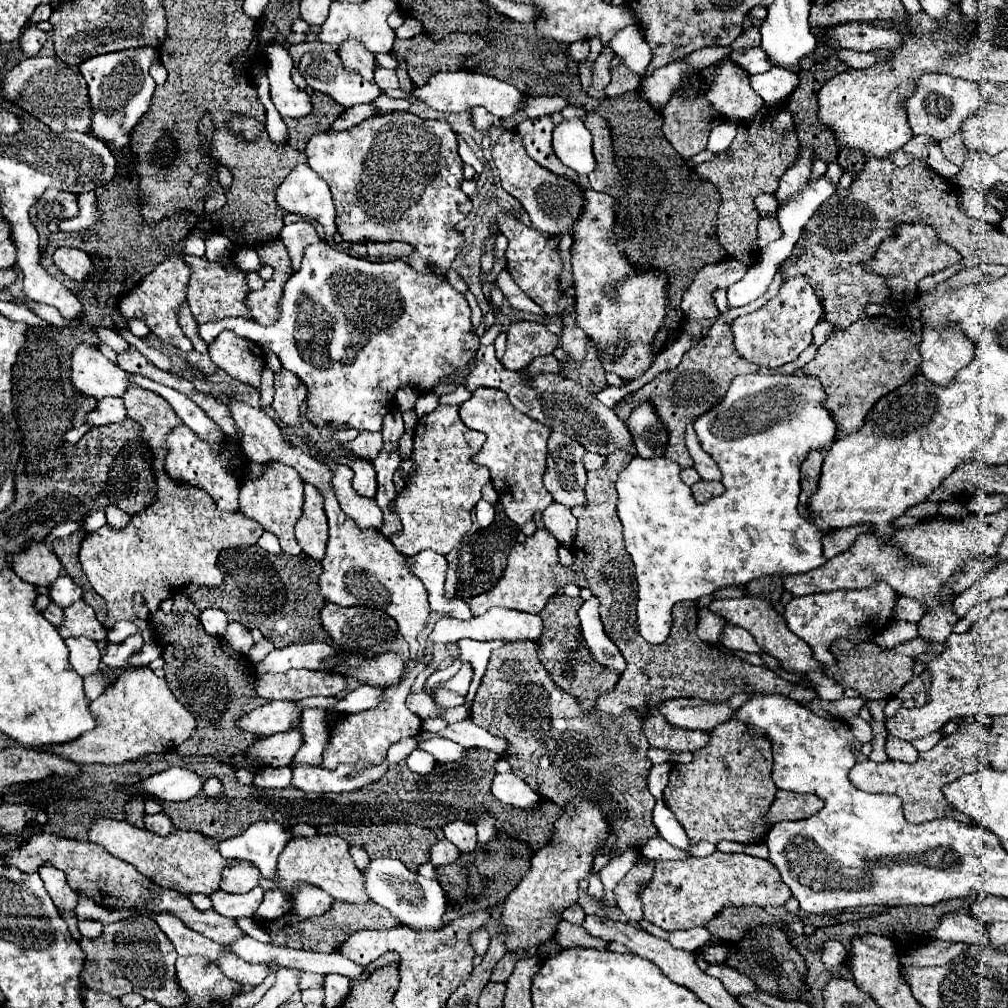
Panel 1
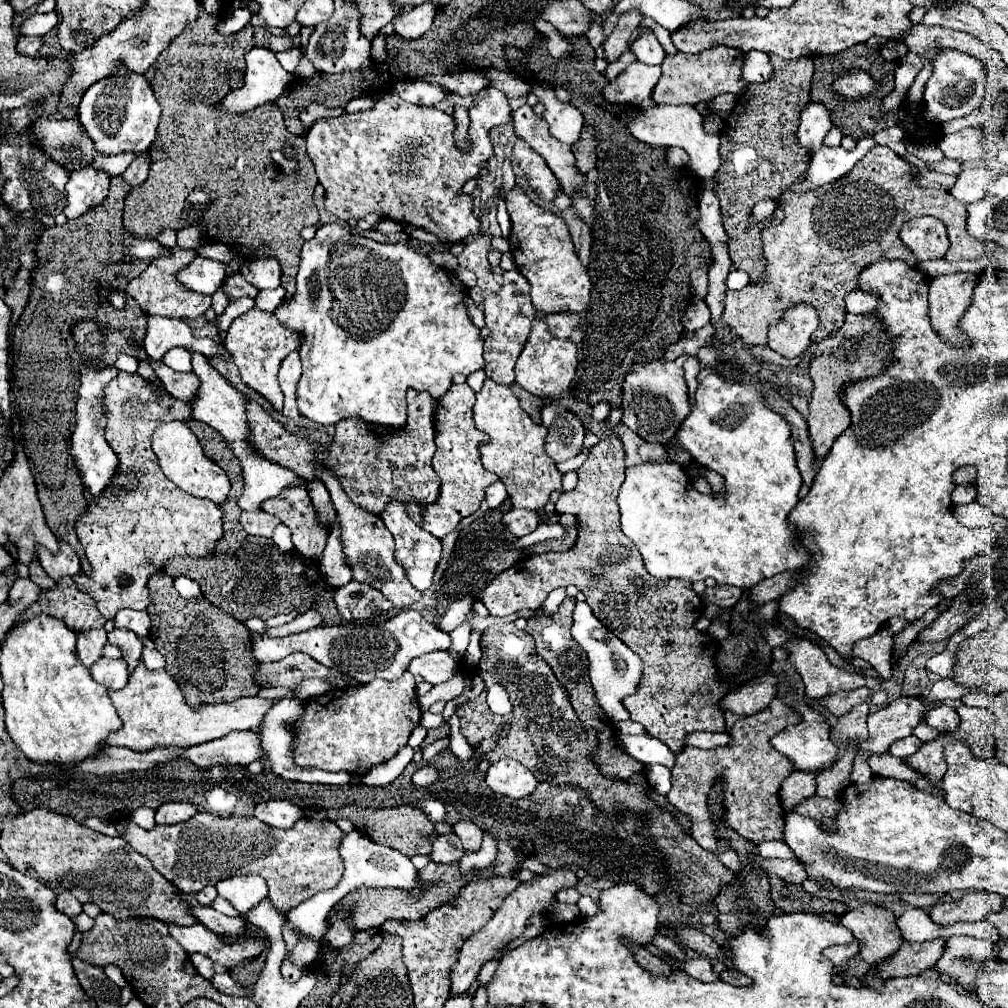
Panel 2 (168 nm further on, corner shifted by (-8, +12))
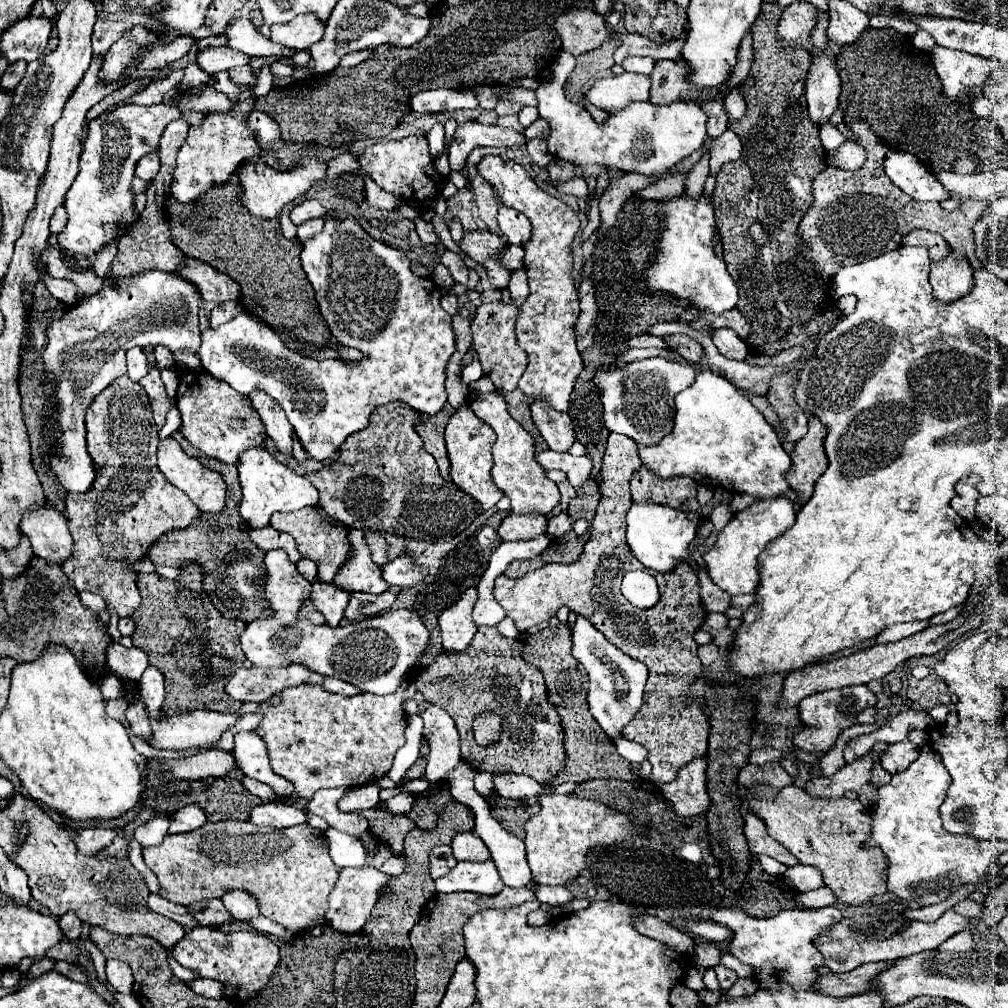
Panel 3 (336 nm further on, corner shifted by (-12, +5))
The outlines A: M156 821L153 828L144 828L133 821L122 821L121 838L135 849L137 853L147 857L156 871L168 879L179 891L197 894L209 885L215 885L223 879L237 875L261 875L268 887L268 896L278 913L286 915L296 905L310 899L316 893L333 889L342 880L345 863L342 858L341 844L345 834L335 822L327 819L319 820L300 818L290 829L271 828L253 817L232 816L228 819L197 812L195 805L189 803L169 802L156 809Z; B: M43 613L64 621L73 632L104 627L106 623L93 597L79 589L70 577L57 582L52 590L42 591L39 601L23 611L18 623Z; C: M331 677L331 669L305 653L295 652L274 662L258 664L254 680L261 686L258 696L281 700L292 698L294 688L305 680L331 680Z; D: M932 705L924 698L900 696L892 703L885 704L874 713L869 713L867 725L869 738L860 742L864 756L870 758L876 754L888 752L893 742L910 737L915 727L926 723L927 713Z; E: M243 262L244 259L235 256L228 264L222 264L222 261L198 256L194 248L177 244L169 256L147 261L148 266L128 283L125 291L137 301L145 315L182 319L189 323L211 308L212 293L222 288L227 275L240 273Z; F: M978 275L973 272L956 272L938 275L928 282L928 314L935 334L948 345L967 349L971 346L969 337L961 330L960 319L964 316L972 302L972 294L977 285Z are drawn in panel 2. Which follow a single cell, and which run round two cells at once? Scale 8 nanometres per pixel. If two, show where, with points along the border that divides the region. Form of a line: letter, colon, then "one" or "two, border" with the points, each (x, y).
A: two, border (197, 813), (182, 822), (156, 824)
B: one
C: two, border (261, 687), (284, 686), (292, 691)
D: one
E: two, border (197, 255), (177, 274), (176, 278), (186, 288), (206, 293), (209, 296)
F: one

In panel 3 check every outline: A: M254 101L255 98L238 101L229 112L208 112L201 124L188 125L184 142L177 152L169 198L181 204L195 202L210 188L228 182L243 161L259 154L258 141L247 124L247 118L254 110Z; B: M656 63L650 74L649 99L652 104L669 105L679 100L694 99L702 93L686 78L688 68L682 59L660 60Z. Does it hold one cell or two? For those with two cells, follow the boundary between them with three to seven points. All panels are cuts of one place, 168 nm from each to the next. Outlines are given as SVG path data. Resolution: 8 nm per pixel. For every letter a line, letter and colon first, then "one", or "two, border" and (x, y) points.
A: one
B: one

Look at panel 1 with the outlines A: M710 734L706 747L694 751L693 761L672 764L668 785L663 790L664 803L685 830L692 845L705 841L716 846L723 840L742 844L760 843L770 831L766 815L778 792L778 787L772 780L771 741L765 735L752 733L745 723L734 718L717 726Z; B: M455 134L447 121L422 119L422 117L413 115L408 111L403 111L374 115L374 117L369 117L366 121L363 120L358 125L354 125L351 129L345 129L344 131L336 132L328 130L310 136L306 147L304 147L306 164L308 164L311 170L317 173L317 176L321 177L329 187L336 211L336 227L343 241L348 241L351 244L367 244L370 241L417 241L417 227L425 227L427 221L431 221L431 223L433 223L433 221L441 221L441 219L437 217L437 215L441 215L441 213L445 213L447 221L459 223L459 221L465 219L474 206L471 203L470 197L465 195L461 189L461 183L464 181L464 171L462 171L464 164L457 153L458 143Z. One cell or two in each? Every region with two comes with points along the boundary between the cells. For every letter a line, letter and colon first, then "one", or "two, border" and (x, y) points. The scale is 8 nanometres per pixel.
A: one
B: one

